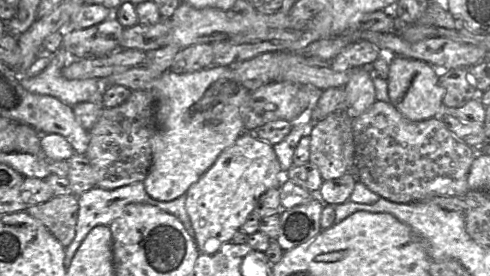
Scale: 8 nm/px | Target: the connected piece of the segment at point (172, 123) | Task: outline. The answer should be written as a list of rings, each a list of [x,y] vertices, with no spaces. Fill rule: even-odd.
[[[219,65],[187,73],[167,70],[146,90],[150,90],[156,98],[156,131],[151,138],[152,165],[143,185],[151,198],[173,201],[186,194],[189,187],[214,164],[220,153],[245,131],[240,107],[249,91],[236,78],[230,66]]]

